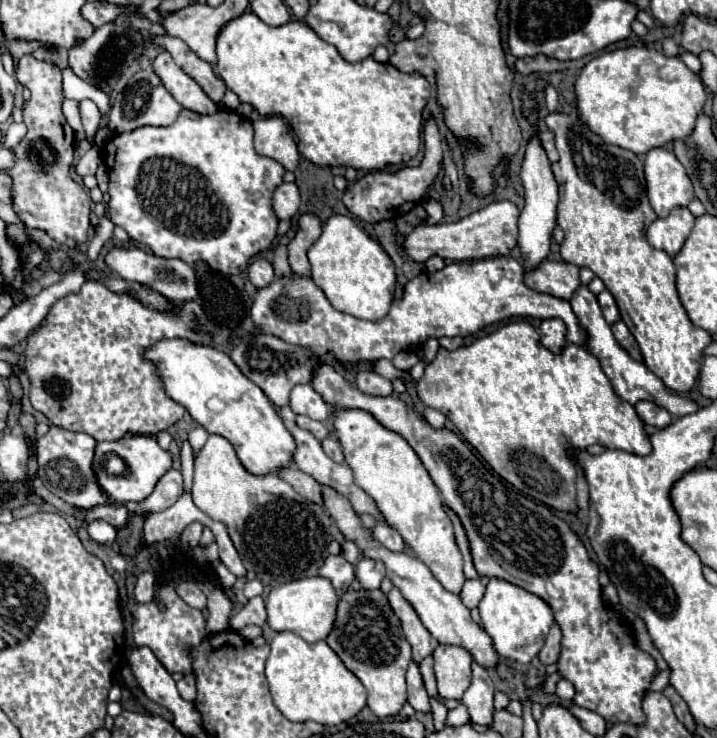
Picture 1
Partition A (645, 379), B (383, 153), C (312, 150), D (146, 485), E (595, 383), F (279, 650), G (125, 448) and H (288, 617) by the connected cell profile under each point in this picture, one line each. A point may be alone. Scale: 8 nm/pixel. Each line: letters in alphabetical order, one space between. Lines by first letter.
A
B C
D G
E
F
H

